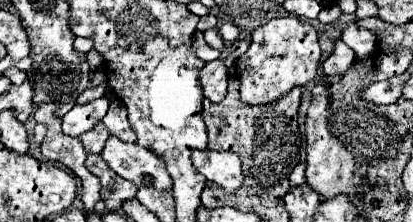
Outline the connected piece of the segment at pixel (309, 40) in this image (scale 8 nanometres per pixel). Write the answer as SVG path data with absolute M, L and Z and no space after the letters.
M294 16L276 18L252 32L250 48L236 60L236 74L242 84L240 100L246 104L266 104L278 100L294 86L302 86L316 76L320 62L318 34L310 22Z

